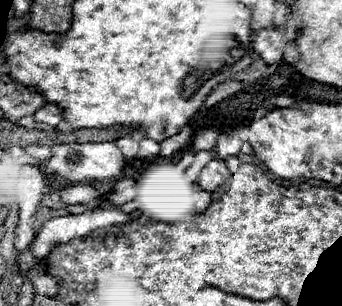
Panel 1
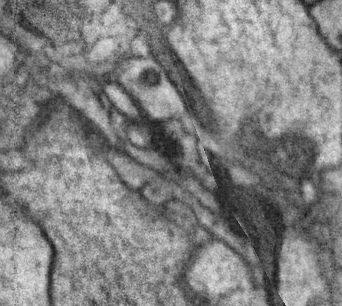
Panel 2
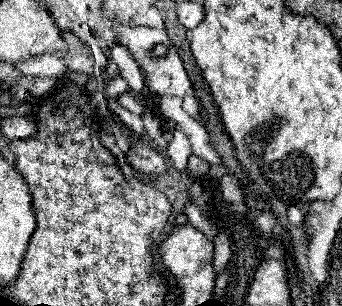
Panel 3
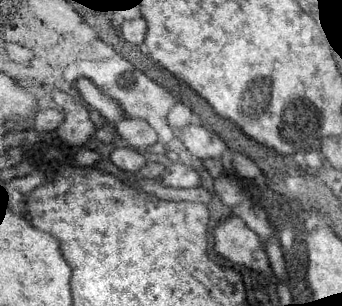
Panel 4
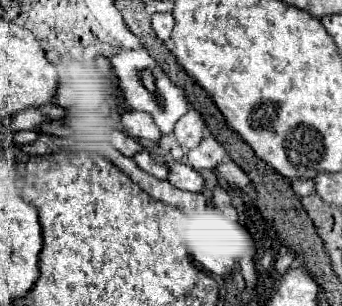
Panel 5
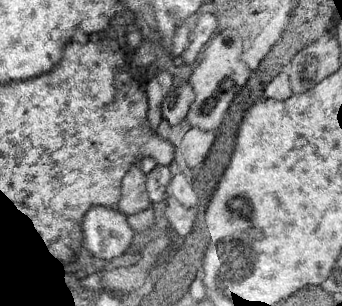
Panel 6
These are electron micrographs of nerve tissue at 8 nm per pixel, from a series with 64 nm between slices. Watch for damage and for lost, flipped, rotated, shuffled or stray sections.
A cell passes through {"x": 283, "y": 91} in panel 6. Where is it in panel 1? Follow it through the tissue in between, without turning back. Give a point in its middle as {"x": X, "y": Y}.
{"x": 50, "y": 113}

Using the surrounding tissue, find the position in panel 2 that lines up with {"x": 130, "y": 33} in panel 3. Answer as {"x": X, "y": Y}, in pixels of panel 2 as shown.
{"x": 118, "y": 67}

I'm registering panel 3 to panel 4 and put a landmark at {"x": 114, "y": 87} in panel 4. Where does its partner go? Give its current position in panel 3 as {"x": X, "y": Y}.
{"x": 144, "y": 56}

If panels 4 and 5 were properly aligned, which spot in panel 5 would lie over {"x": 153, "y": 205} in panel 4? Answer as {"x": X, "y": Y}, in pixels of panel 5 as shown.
{"x": 141, "y": 199}

